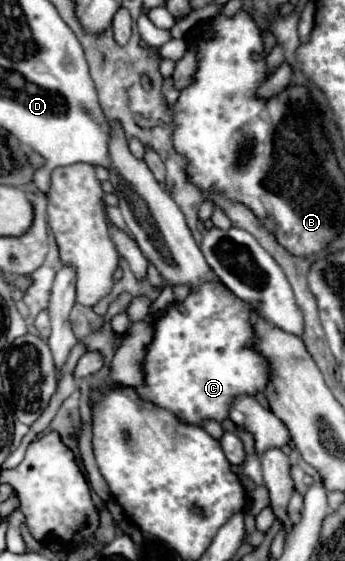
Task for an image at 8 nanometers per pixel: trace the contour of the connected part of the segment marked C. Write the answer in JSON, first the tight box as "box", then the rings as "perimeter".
{"box":[138,282,270,424],"perimeter":[[[214,282],[190,292],[182,310],[170,306],[154,324],[154,340],[144,358],[146,386],[138,388],[138,394],[174,412],[182,422],[198,424],[206,418],[222,422],[236,396],[264,392],[270,368],[250,348],[254,340],[248,322],[250,310],[254,306]]]}

